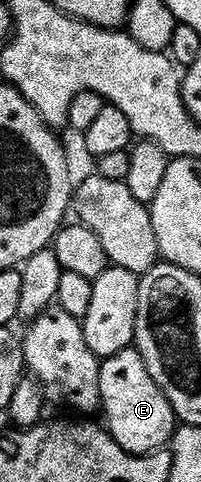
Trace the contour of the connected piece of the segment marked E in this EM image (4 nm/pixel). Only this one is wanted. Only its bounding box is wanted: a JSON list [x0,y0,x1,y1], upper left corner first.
[98,346,178,455]

